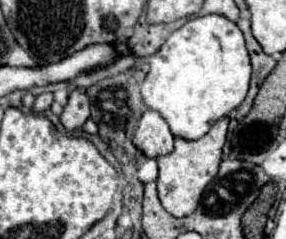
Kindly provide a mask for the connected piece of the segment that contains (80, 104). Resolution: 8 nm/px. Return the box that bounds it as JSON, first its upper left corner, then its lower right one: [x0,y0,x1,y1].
[61,90,89,130]

